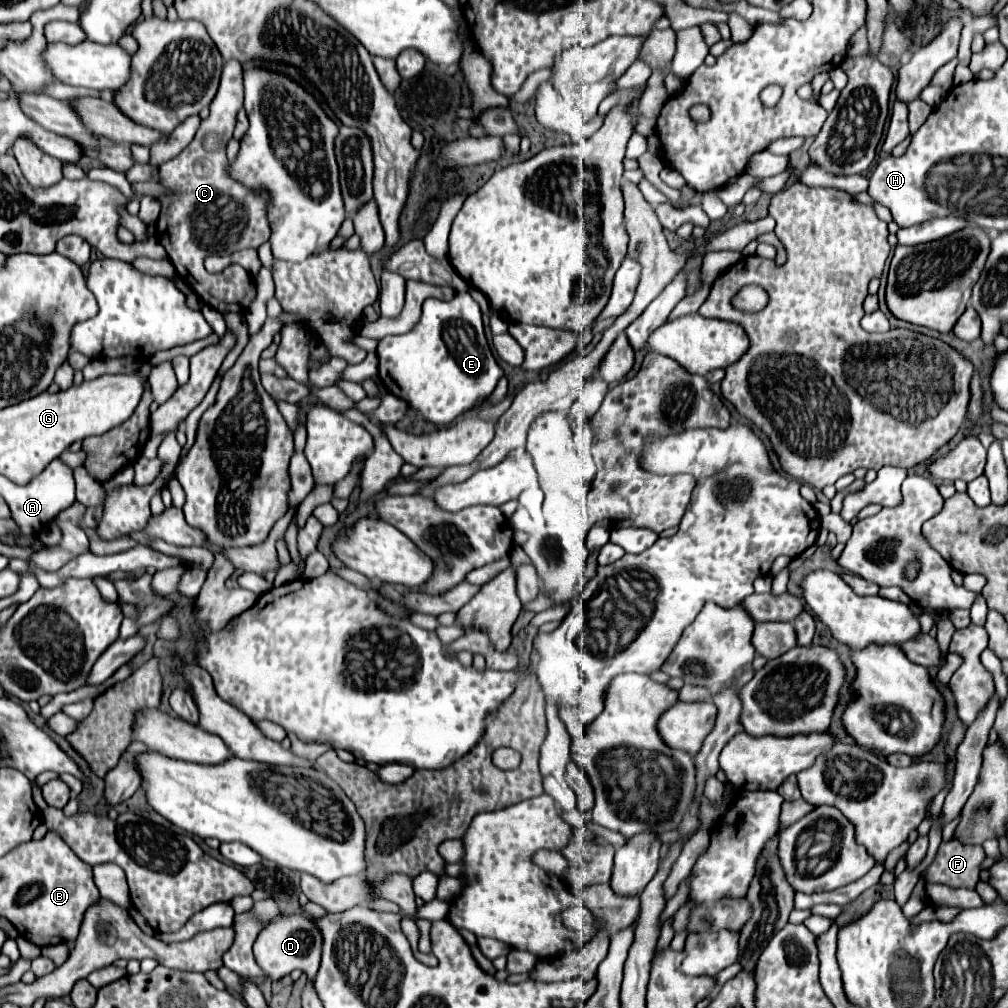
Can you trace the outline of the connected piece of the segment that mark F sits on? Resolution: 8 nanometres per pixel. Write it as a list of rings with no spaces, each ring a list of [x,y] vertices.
[[[950,838],[940,844],[936,858],[924,870],[924,880],[926,884],[938,882],[952,888],[976,888],[982,858],[986,858],[982,846],[962,844],[958,838]]]

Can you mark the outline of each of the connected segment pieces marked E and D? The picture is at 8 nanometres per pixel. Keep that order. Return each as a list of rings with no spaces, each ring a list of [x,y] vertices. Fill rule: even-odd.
[[[468,292],[456,294],[450,302],[428,298],[418,326],[406,334],[382,338],[376,352],[384,388],[404,398],[434,424],[452,424],[480,396],[490,396],[504,376],[488,348],[480,308]]]
[[[292,914],[282,916],[268,924],[254,942],[254,958],[268,980],[278,982],[294,970],[304,970],[309,980],[314,980],[318,966],[320,966],[320,950],[322,950],[322,936],[318,928],[312,924],[312,918],[306,914]]]

